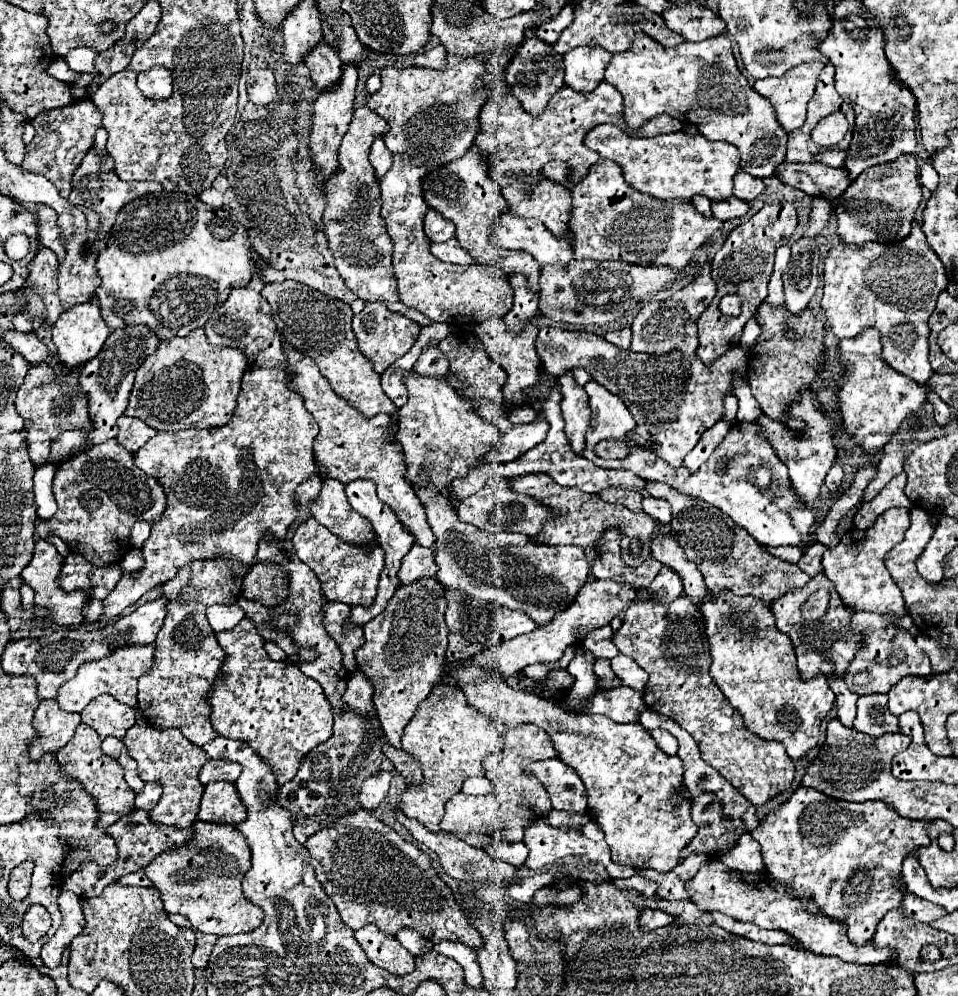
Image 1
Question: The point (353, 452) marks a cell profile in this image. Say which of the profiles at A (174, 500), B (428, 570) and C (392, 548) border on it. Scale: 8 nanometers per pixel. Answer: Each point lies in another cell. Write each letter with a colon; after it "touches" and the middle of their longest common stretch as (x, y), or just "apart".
A: touches (310, 413)
B: touches (423, 546)
C: touches (385, 504)

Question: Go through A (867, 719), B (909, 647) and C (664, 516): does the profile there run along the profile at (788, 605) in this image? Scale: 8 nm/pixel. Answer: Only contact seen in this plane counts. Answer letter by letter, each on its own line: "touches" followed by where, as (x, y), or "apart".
A: apart
B: touches (853, 657)
C: apart

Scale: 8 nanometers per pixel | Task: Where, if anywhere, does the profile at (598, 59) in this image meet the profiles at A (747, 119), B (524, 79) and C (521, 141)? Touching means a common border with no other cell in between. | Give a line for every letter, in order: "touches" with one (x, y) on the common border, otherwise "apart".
A: touches (606, 66)
B: touches (564, 70)
C: touches (584, 92)

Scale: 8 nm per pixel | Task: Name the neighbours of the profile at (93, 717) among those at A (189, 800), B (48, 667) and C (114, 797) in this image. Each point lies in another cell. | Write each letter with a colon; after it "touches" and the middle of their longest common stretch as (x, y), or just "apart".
A: touches (127, 729)
B: apart
C: touches (93, 729)

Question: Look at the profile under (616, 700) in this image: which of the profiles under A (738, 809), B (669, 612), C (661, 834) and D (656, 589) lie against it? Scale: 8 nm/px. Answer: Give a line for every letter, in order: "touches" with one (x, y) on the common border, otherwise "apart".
A: touches (640, 714)
B: touches (643, 700)
C: touches (611, 719)
D: apart

